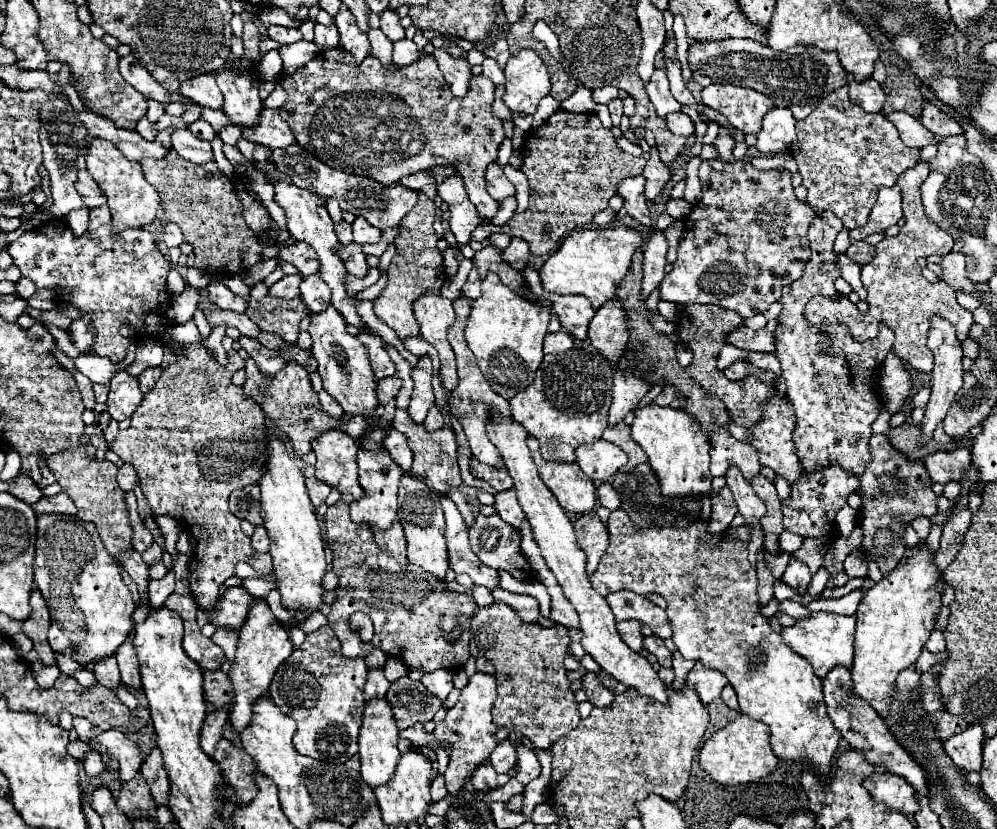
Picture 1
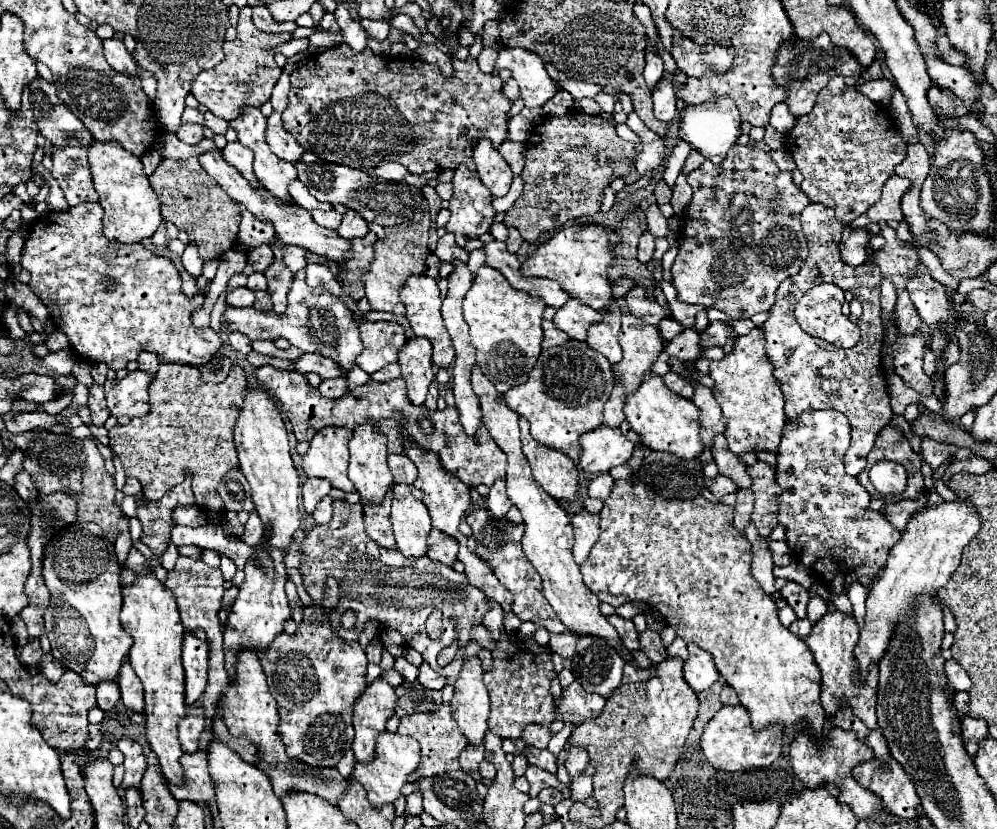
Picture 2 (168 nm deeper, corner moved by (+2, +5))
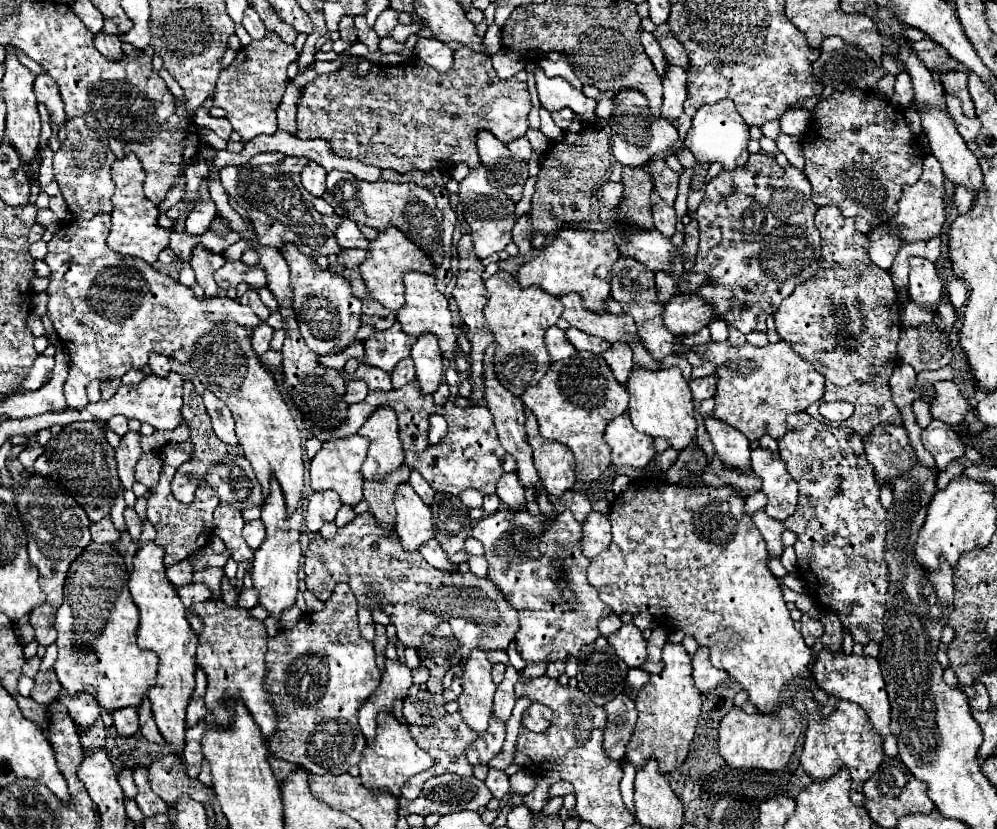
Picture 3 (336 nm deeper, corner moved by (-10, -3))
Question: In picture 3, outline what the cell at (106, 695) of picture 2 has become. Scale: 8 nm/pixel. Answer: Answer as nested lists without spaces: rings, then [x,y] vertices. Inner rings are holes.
[[[132,706],[120,708],[120,710],[116,710],[116,714],[112,714],[112,718],[114,718],[114,726],[120,732],[120,736],[136,734],[136,730],[138,730],[136,708],[132,708]]]

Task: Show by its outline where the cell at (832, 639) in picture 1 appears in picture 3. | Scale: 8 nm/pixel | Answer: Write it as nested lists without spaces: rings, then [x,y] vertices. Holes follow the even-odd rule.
[[[824,646],[818,654],[818,660],[812,668],[814,680],[820,686],[820,690],[824,690],[830,696],[836,696],[840,700],[848,700],[848,702],[856,702],[858,706],[862,706],[862,710],[866,712],[872,728],[882,736],[884,740],[884,754],[886,756],[896,756],[898,748],[896,748],[896,738],[890,732],[888,724],[890,724],[890,704],[888,704],[888,696],[886,696],[886,686],[884,686],[884,678],[880,674],[880,664],[876,658],[872,656],[858,656],[858,654],[844,654],[844,650],[830,650],[828,646]]]

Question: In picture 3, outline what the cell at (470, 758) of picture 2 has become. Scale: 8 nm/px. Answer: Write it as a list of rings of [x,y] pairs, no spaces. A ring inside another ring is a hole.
[[[492,716],[486,734],[478,736],[478,740],[466,748],[468,762],[472,766],[488,766],[488,762],[502,750],[504,736],[506,736],[506,728],[500,726],[500,722]]]

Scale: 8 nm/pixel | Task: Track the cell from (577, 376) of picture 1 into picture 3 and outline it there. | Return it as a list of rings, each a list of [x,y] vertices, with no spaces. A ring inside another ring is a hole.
[[[578,352],[572,358],[552,362],[538,386],[528,388],[520,400],[536,416],[544,438],[558,440],[572,450],[576,458],[576,478],[580,482],[594,482],[608,470],[610,450],[602,436],[608,422],[626,412],[628,392],[616,382],[600,354]]]

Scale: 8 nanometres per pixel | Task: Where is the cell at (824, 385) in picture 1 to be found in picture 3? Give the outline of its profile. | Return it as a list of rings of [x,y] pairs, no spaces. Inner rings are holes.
[[[822,206],[816,212],[816,228],[822,236],[822,258],[820,258],[820,270],[816,272],[814,278],[802,282],[796,286],[796,290],[784,298],[784,302],[778,306],[774,320],[776,320],[776,332],[782,340],[788,340],[792,350],[800,354],[806,362],[810,362],[824,378],[826,378],[826,390],[824,398],[820,402],[814,402],[808,406],[808,414],[814,416],[820,422],[828,422],[820,412],[818,406],[822,402],[832,402],[832,400],[844,400],[854,404],[854,414],[846,420],[846,426],[856,430],[862,438],[868,438],[874,428],[878,426],[902,426],[902,414],[898,406],[892,400],[892,390],[888,386],[888,380],[898,364],[896,356],[896,346],[898,346],[898,336],[902,330],[900,324],[900,304],[896,300],[896,290],[890,278],[888,270],[880,270],[876,264],[870,262],[868,258],[868,238],[866,234],[858,232],[854,228],[854,218],[846,218],[840,214],[836,206]],[[840,330],[850,332],[860,340],[858,350],[850,352],[840,346],[836,340],[836,334]]]

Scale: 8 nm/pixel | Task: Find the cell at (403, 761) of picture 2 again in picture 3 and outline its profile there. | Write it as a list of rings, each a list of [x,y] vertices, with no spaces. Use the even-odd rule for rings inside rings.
[[[380,714],[376,740],[374,740],[374,744],[368,744],[364,748],[362,760],[358,762],[360,780],[362,780],[364,788],[374,790],[374,792],[384,790],[384,792],[390,792],[392,796],[400,798],[404,782],[408,782],[410,776],[428,770],[430,766],[432,766],[432,758],[422,748],[418,748],[418,744],[412,740],[408,726],[400,724],[392,714]]]

